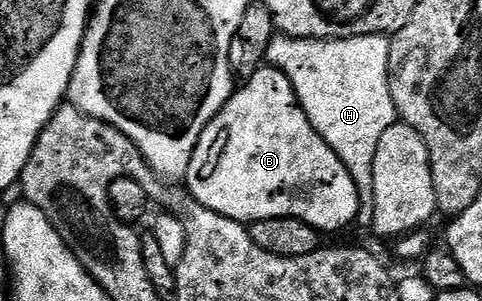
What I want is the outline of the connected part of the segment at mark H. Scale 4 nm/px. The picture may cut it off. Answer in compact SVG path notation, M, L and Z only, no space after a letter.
M383 34L354 38L287 38L275 36L265 53L265 62L281 70L291 80L295 96L307 120L337 153L351 172L361 197L356 225L372 227L375 216L373 165L375 148L387 128L398 121L389 87L389 43Z

